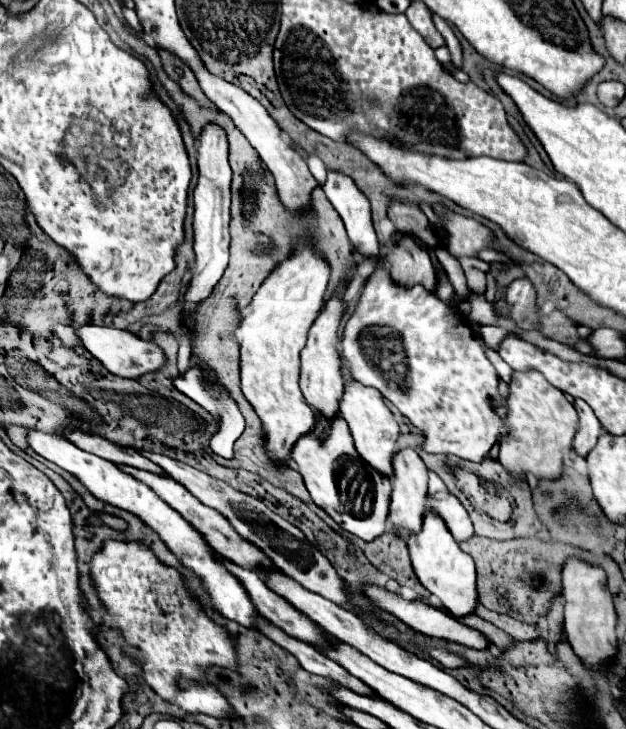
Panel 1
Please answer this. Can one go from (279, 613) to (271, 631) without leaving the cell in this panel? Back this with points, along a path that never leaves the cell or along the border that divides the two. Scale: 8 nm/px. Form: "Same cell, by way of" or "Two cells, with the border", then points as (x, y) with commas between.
Two cells, with the border (260, 615), (272, 621), (273, 624), (282, 628), (286, 633), (289, 633), (289, 636), (297, 637), (299, 640), (309, 644), (315, 644)

